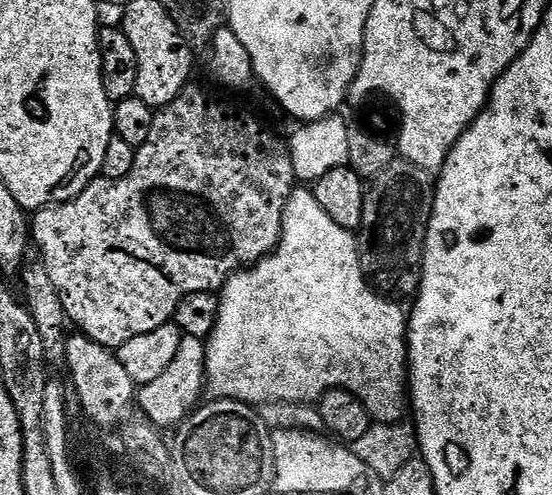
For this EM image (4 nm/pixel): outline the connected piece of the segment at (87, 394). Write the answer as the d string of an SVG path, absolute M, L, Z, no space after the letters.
M74 332L67 337L68 375L74 380L74 388L78 392L77 401L81 413L86 418L103 428L121 427L130 418L132 407L136 402L136 387L132 376L124 369L124 364L116 357L109 346L96 344L87 334Z

